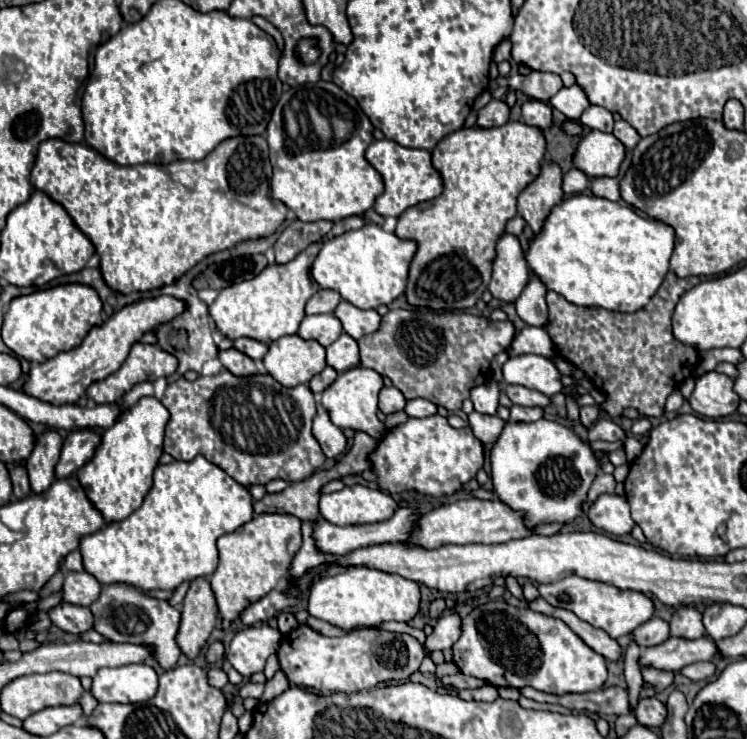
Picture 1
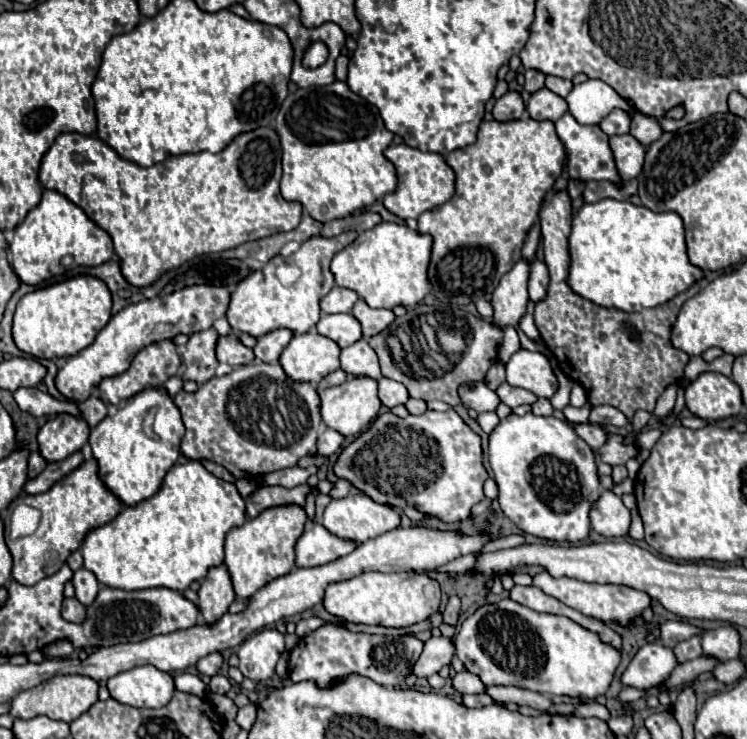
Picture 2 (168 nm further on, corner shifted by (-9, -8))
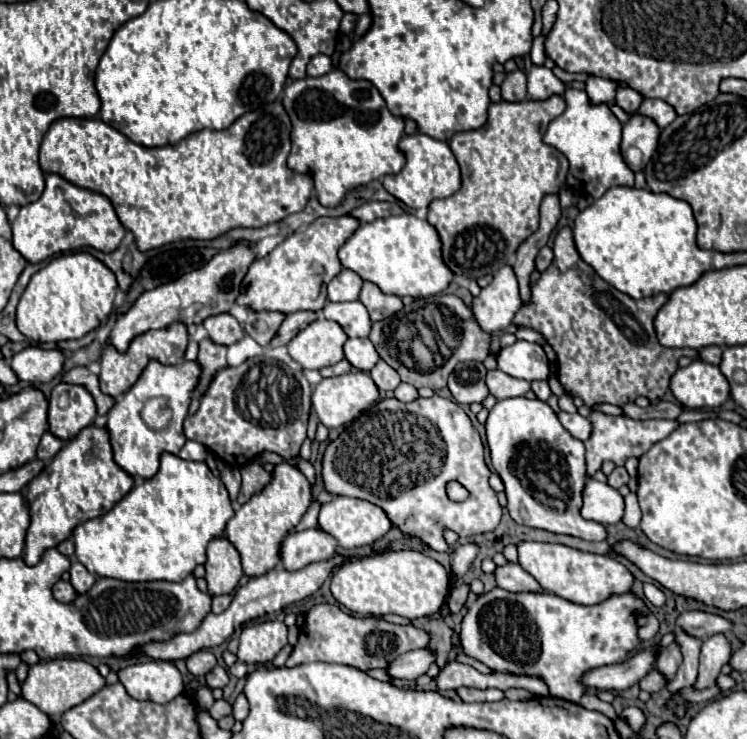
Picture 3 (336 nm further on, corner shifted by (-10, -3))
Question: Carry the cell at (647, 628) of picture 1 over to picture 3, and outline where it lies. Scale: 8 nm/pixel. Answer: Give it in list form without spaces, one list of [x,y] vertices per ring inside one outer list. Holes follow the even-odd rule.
[[[688,611],[688,613],[682,613],[678,615],[676,619],[676,625],[696,637],[696,639],[708,639],[710,635],[716,635],[716,633],[728,633],[730,631],[730,621],[726,621],[724,617],[718,617],[718,615],[712,615],[712,613],[706,613],[706,611]]]

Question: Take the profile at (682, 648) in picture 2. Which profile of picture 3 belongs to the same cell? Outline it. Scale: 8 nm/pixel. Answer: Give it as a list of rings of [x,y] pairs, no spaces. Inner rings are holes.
[[[670,643],[660,655],[658,655],[658,671],[662,671],[668,679],[672,679],[676,675],[678,665],[682,663],[682,651],[678,643]]]

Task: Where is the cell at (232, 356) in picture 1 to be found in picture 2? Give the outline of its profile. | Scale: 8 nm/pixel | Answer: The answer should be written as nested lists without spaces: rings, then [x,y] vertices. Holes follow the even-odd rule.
[[[233,334],[219,336],[215,350],[217,350],[217,360],[225,362],[229,366],[249,364],[253,360],[253,350],[243,346],[241,340],[237,336],[233,336]]]

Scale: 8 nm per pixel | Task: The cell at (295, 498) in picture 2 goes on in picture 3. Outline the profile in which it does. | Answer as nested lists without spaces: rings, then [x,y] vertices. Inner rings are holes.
[[[248,463],[242,467],[242,489],[238,495],[238,503],[244,505],[252,495],[260,493],[268,483],[272,481],[272,475],[260,467],[260,463]]]

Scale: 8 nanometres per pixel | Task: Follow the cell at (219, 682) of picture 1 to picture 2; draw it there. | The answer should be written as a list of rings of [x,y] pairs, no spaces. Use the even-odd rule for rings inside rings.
[[[215,674],[215,676],[211,678],[211,682],[209,682],[209,688],[211,688],[211,692],[217,692],[217,694],[227,694],[227,690],[231,688],[231,684],[229,684],[229,680],[227,680],[225,676]]]

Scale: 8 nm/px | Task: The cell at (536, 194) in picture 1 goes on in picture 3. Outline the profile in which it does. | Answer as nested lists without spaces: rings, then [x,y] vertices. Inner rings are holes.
[[[562,227],[556,233],[552,249],[554,249],[552,265],[540,275],[538,283],[530,289],[532,303],[518,311],[514,323],[520,327],[536,329],[546,337],[546,341],[552,345],[552,349],[558,355],[558,379],[562,387],[566,389],[568,395],[584,399],[586,405],[594,405],[594,403],[622,405],[634,401],[636,397],[646,397],[650,399],[650,403],[660,401],[670,387],[672,375],[678,369],[678,359],[688,353],[688,349],[668,349],[658,343],[654,317],[666,305],[668,295],[660,293],[654,297],[638,299],[634,303],[634,299],[630,299],[628,295],[614,291],[614,287],[602,281],[594,273],[594,269],[580,259],[574,247],[570,227]]]

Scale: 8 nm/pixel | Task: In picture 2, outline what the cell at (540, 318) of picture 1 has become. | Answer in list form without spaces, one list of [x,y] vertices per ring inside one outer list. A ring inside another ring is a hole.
[[[533,260],[529,274],[529,298],[533,302],[543,300],[547,292],[547,284],[549,284],[549,270],[545,268],[545,262]]]

